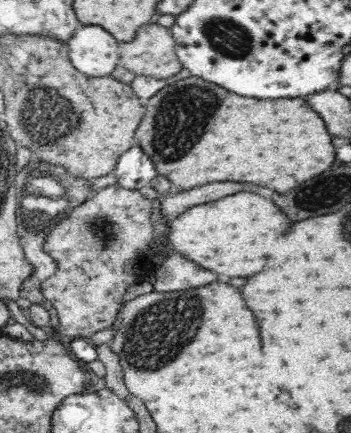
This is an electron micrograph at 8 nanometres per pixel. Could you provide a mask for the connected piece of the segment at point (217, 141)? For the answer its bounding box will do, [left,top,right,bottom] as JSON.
[134,76,335,193]

